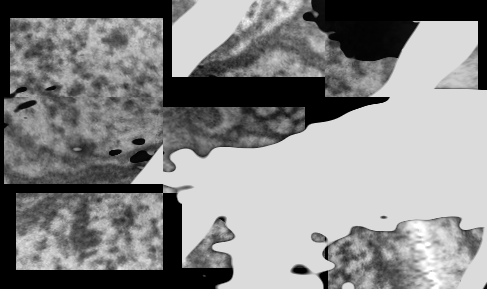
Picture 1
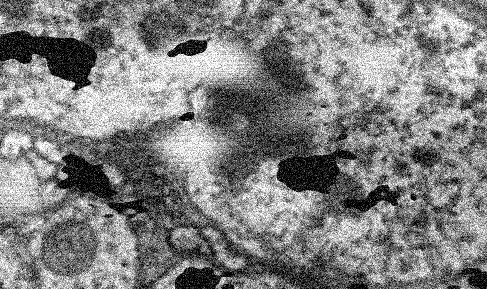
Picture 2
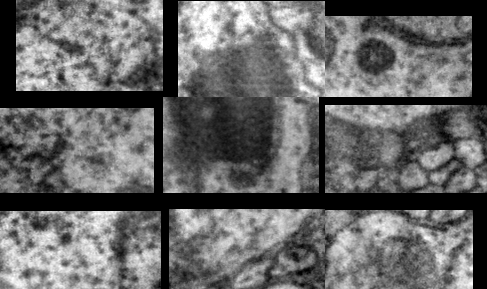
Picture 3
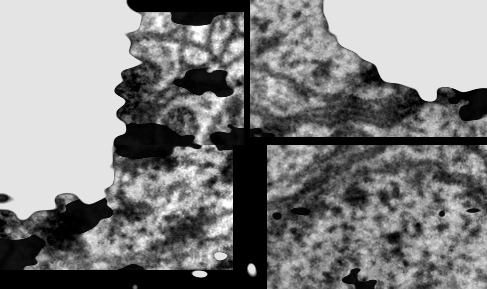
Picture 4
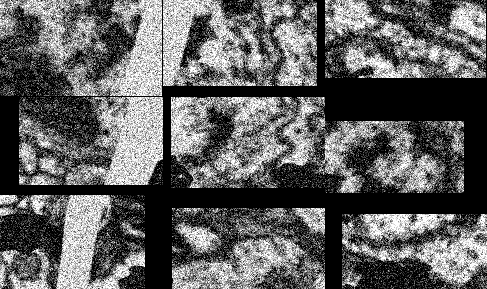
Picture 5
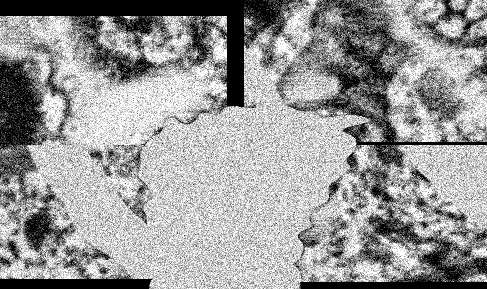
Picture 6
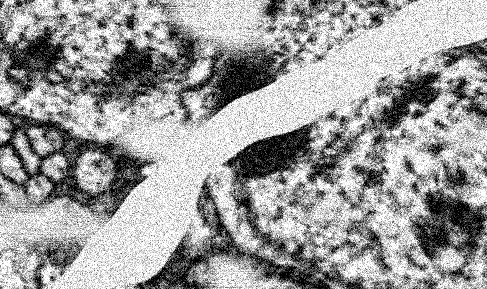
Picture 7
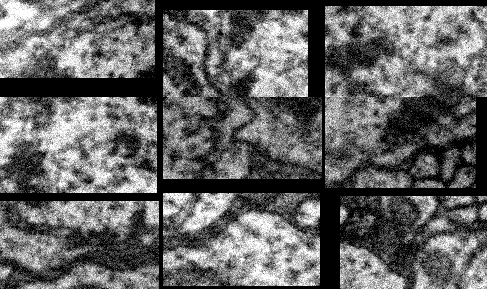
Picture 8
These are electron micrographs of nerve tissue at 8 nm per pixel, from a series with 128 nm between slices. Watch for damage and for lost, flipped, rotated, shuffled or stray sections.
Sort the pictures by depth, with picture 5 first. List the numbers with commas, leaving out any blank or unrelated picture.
5, 8, 4, 1, 7, 6, 2, 3

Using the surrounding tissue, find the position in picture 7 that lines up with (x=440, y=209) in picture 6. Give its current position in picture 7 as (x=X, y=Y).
(x=289, y=202)

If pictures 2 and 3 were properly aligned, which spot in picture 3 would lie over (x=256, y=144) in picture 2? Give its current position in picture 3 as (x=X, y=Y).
(x=224, y=144)

